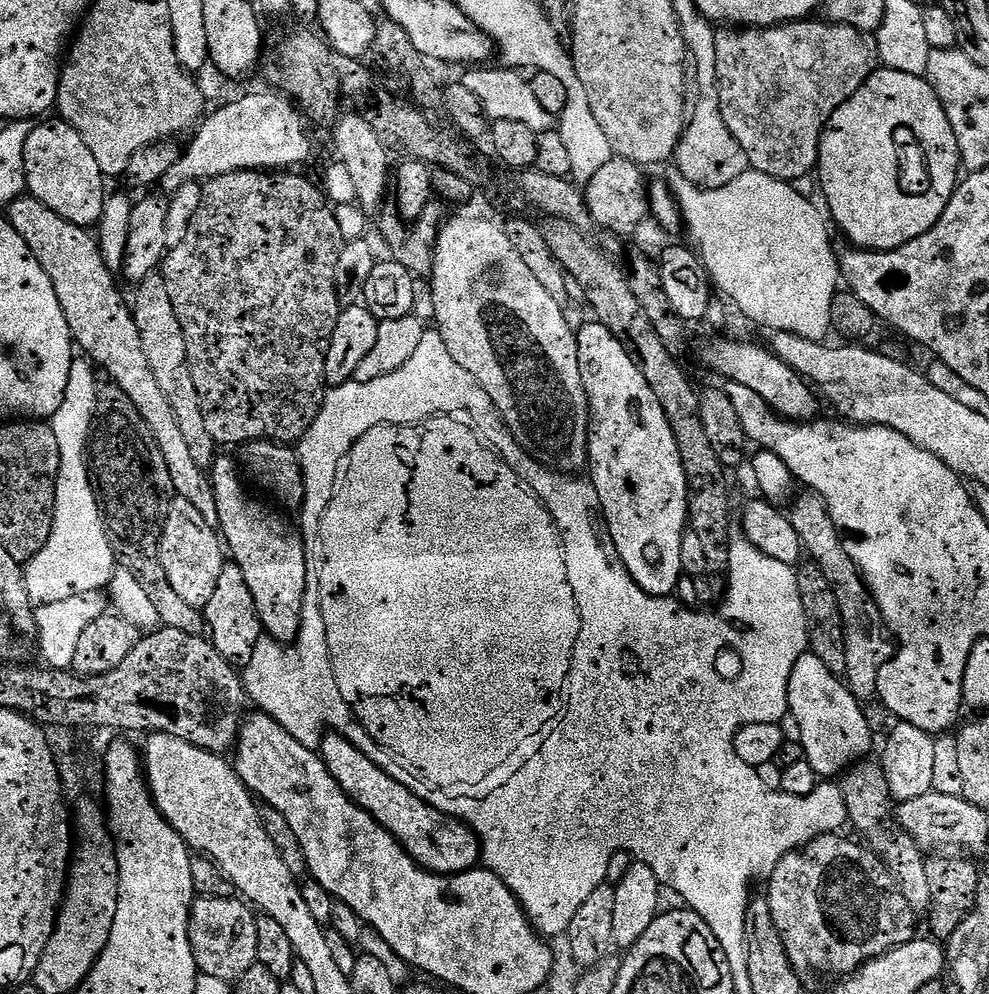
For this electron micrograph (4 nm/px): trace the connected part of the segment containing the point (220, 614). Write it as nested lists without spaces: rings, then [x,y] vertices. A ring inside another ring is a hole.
[[[225,562],[222,566],[218,586],[202,611],[207,635],[218,654],[222,654],[222,658],[233,666],[248,664],[250,658],[254,658],[254,646],[262,642],[262,629],[258,610],[254,606],[254,594],[250,594],[250,586],[246,586],[246,578],[235,562]]]

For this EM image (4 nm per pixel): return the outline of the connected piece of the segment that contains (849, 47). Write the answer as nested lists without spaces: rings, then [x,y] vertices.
[[[809,18],[798,20],[795,24],[777,24],[775,28],[741,28],[739,26],[728,26],[716,33],[716,84],[720,88],[720,109],[722,110],[722,122],[734,134],[738,146],[748,159],[748,167],[751,171],[770,174],[770,178],[787,180],[789,182],[800,182],[808,171],[817,167],[820,159],[820,135],[828,125],[828,120],[858,91],[866,82],[866,78],[872,75],[878,67],[878,57],[876,49],[876,37],[873,33],[854,30],[850,26],[838,26],[829,24],[820,18]]]

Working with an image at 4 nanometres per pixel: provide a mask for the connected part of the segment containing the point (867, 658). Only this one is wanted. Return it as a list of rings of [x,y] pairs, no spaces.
[[[801,491],[792,501],[787,517],[794,526],[794,531],[797,532],[805,553],[818,565],[822,574],[826,574],[826,582],[830,582],[838,598],[838,610],[842,610],[842,626],[846,634],[844,676],[848,689],[861,702],[875,700],[878,690],[878,670],[883,666],[889,652],[887,646],[884,645],[886,625],[879,608],[872,601],[872,593],[868,585],[864,583],[864,577],[861,576],[858,566],[854,566],[850,554],[846,554],[846,546],[841,542],[840,533],[832,524],[826,502],[817,492]]]

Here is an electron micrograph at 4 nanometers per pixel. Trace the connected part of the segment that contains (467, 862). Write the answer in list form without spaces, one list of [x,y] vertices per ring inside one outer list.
[[[335,734],[325,735],[320,742],[318,755],[326,770],[330,770],[334,782],[342,786],[348,799],[366,810],[370,818],[377,820],[424,871],[439,876],[456,876],[481,863],[480,840],[467,824],[453,820],[422,798],[416,797],[410,789],[402,786],[402,782],[390,778],[386,770],[370,762],[370,758],[366,758],[366,754],[362,754],[362,750],[358,750],[358,746],[346,738]]]

